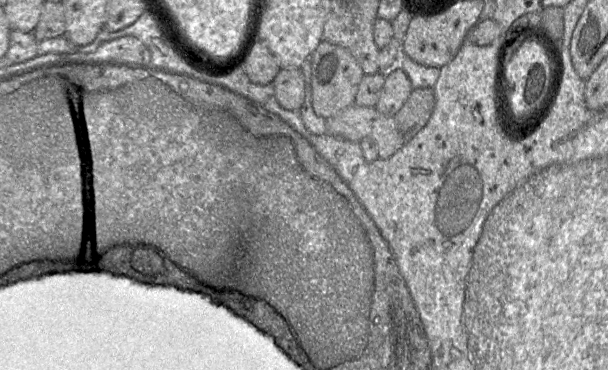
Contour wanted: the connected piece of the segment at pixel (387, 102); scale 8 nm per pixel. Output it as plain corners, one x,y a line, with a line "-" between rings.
395,66
385,74
376,109
389,117
394,117
401,109
411,91
412,84
402,68

